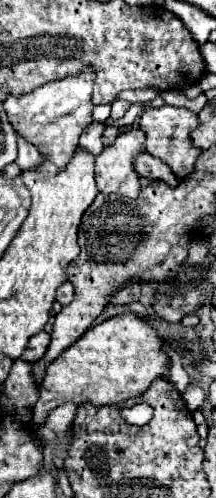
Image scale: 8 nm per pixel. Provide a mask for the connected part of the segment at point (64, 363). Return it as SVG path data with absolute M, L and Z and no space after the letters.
M120 314L88 328L82 338L46 366L46 374L38 384L40 400L34 408L38 424L52 408L64 402L82 404L90 400L94 404L116 404L144 392L154 378L168 376L168 356L162 350L162 340L146 320L134 314Z

